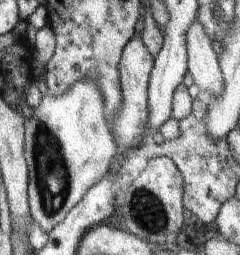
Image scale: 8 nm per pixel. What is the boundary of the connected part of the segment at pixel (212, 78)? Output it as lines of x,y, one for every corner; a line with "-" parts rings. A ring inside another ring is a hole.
195,19
186,36
188,48
188,73
202,95
220,97
224,91
223,75
215,43
205,35
203,27

